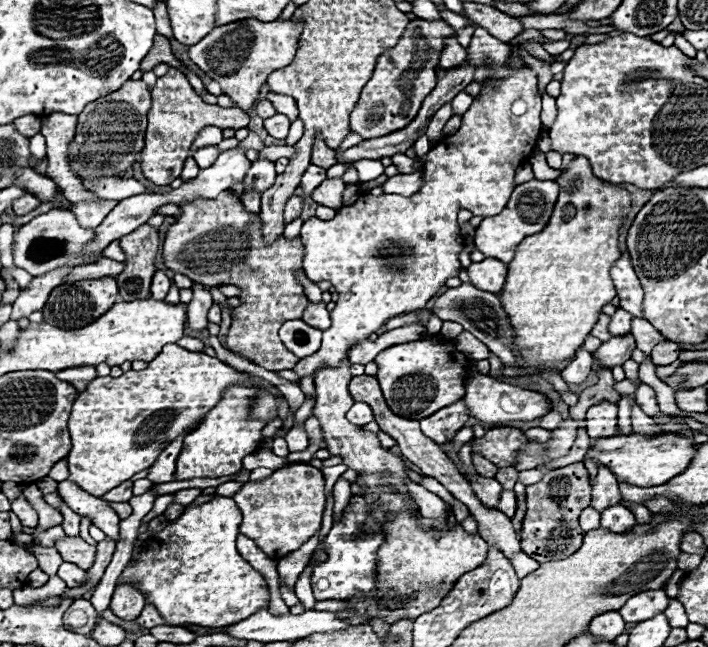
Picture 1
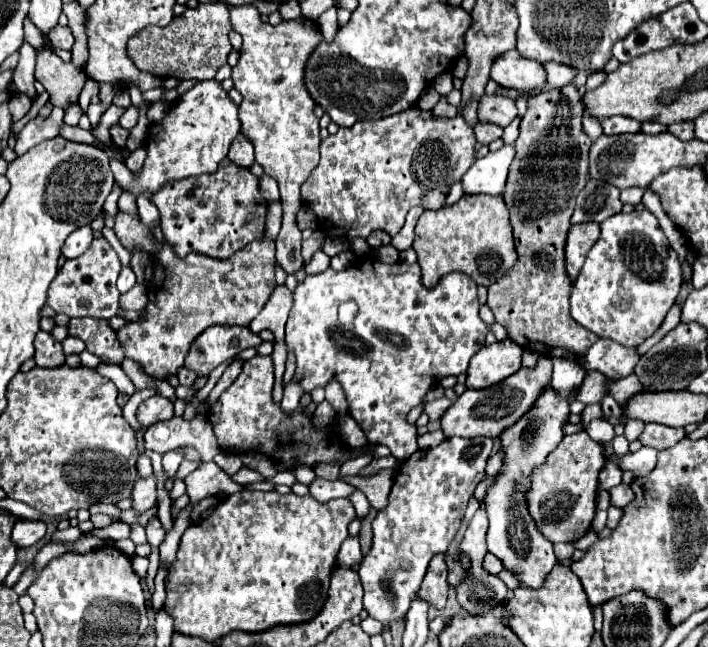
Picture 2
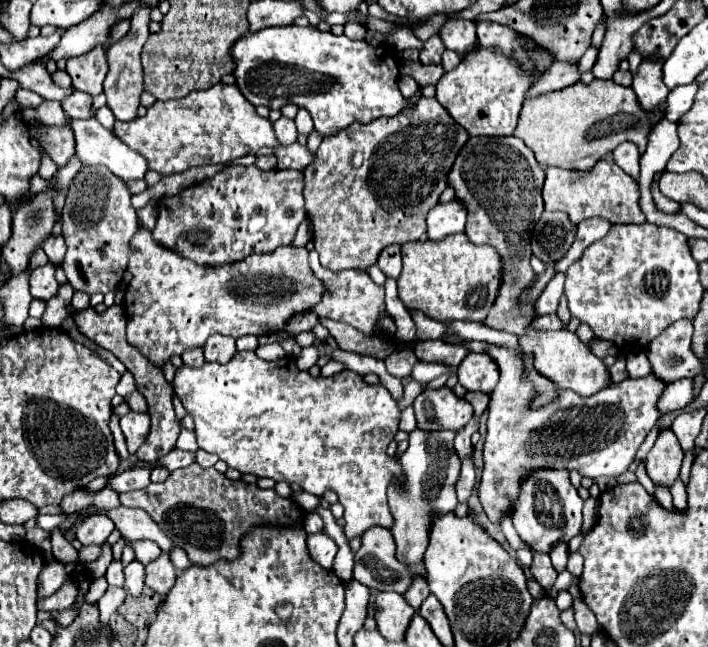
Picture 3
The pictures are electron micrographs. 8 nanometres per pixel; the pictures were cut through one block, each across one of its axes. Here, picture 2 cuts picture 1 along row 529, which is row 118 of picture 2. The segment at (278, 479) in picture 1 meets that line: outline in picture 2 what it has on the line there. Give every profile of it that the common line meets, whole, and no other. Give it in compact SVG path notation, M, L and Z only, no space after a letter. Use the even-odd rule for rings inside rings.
M252 4L236 6L230 12L230 18L232 30L236 30L244 40L240 48L240 60L232 68L234 88L244 96L240 104L242 134L252 142L256 150L256 162L280 186L284 218L282 230L276 238L276 260L288 274L294 274L302 266L302 236L296 226L296 212L302 208L300 184L306 182L320 158L320 124L318 116L314 114L316 104L304 82L304 72L308 58L324 40L324 36L318 24L304 16L296 20L282 20L276 26L262 22L261 14Z

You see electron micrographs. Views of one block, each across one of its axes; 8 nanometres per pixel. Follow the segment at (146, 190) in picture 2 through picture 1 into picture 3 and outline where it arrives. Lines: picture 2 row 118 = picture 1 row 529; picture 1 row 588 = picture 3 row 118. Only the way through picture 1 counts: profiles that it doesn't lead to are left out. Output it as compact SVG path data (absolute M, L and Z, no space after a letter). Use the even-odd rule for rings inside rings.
M216 84L214 88L190 92L190 96L182 100L156 102L148 108L146 116L136 118L128 124L116 122L112 132L132 150L142 154L148 160L150 170L162 172L166 176L184 172L194 166L224 164L246 154L256 156L260 148L274 150L278 170L292 168L304 172L316 156L298 140L290 146L282 146L274 134L272 122L256 114L256 108L242 96L236 84Z

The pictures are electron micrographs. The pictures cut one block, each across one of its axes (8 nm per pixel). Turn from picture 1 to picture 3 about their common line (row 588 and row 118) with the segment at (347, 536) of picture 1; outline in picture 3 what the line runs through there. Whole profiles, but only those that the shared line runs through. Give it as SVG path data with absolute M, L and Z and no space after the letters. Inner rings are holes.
M282 26L244 36L234 44L230 56L234 56L236 64L232 72L236 84L250 104L280 110L292 102L306 108L322 136L336 134L352 122L396 116L418 102L416 96L404 98L400 94L396 84L400 76L398 60L386 44L372 48L364 40L350 40L344 34L334 36L312 26Z

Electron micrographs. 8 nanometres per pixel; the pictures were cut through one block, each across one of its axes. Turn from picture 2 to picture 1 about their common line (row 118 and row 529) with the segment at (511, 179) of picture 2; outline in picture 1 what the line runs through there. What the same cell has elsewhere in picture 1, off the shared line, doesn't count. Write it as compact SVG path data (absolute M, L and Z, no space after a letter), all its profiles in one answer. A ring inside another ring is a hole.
M576 462L564 468L546 470L542 482L526 488L526 518L522 522L520 546L522 550L534 558L536 562L544 564L554 558L568 558L582 546L584 532L578 524L578 516L584 508L590 506L590 480L584 468L584 462Z

